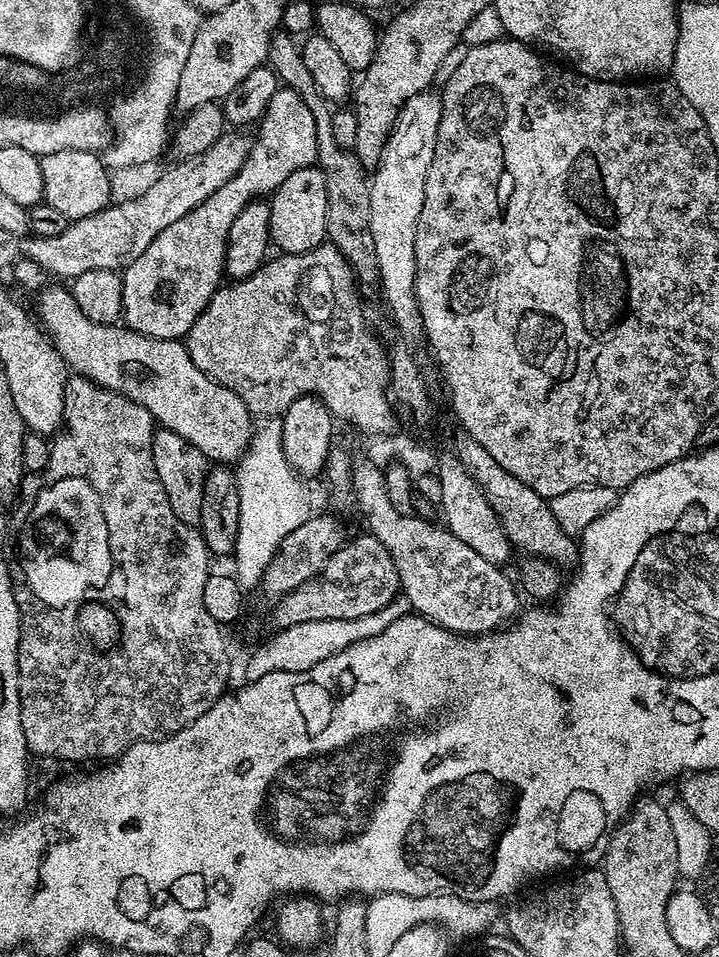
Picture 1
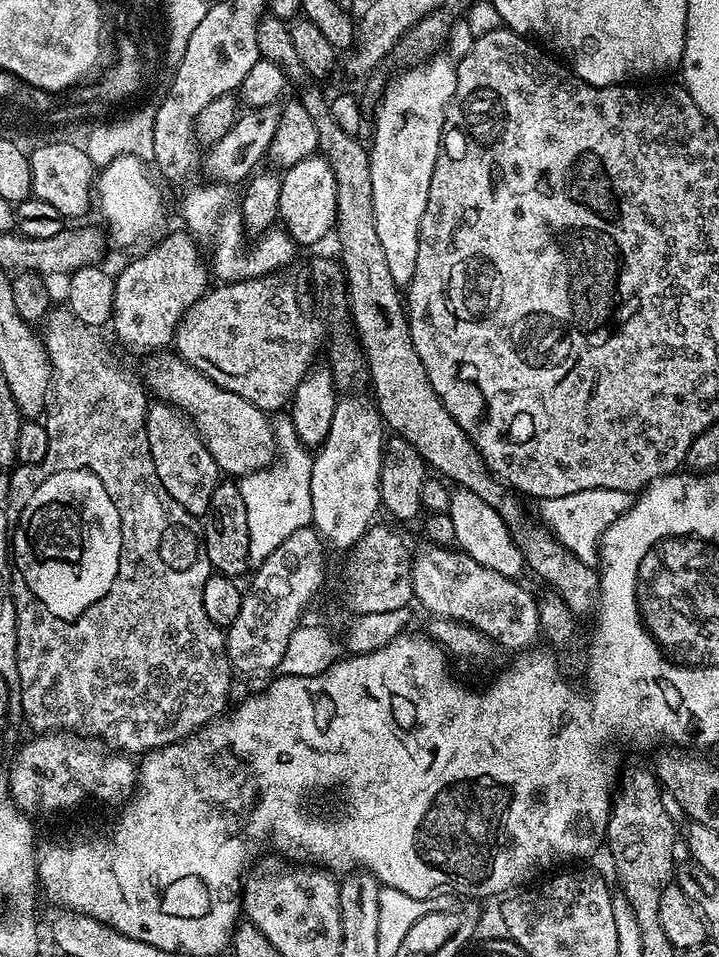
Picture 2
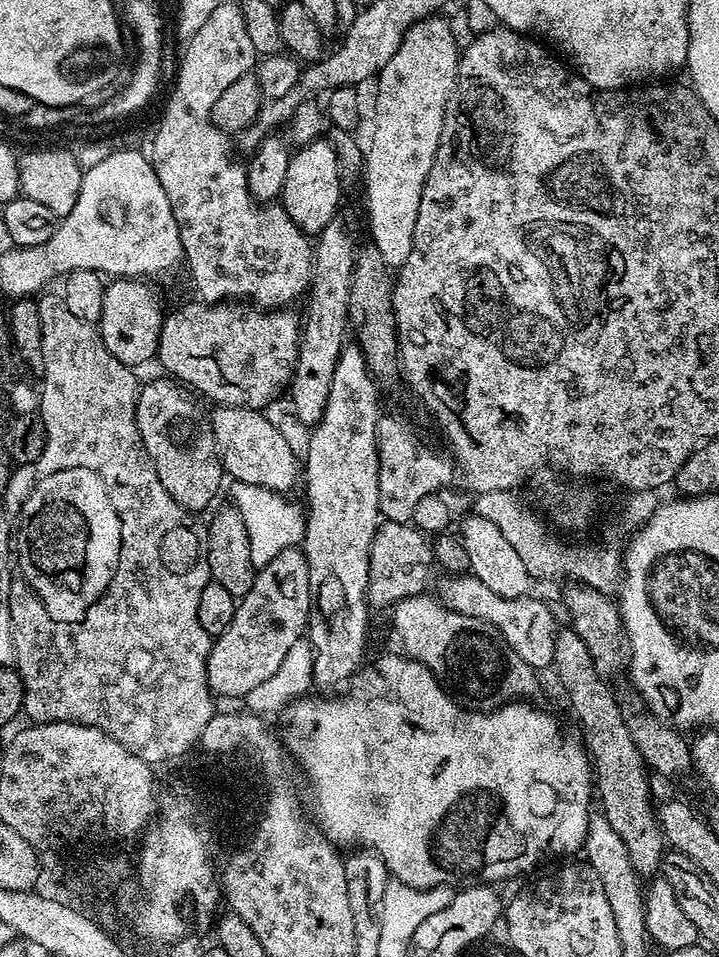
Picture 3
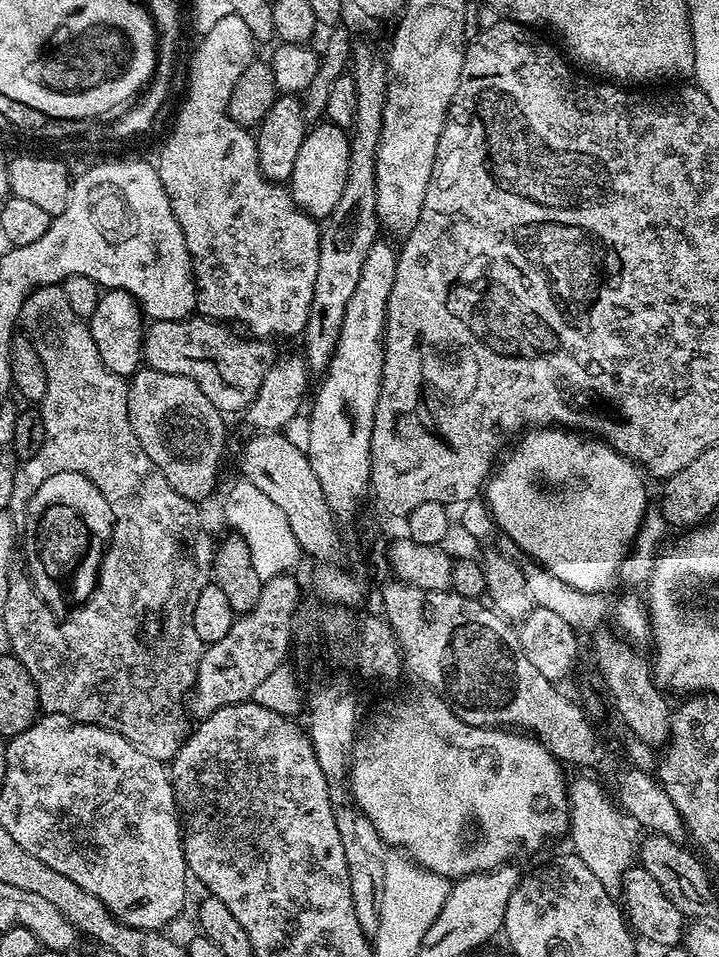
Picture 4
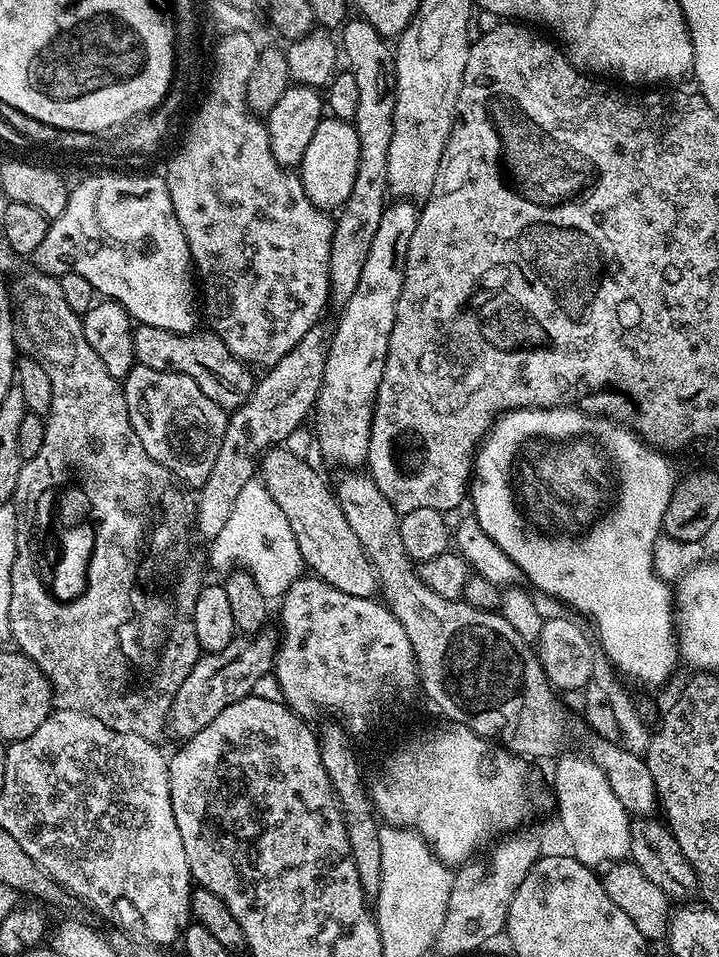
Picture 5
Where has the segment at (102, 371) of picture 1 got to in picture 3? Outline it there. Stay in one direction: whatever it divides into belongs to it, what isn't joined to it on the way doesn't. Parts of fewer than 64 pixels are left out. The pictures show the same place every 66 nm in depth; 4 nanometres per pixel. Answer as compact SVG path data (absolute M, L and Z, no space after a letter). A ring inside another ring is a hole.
M216 406L211 409L210 423L212 433L216 435L216 447L220 453L220 462L224 465L224 471L233 481L241 484L257 484L263 488L269 488L275 492L285 494L291 493L291 488L295 486L302 476L302 464L296 452L290 450L290 442L282 438L279 427L272 424L264 417L263 411L254 408L229 408L227 406Z

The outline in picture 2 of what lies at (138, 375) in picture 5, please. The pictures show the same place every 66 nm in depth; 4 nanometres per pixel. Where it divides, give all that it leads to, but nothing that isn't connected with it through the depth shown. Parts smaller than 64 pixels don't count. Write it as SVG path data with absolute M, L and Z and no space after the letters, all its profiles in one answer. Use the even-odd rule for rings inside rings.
M152 402L146 414L146 438L154 458L154 470L158 470L158 478L170 498L191 516L204 517L210 506L210 494L214 494L217 484L221 483L222 473L196 429L171 404Z

